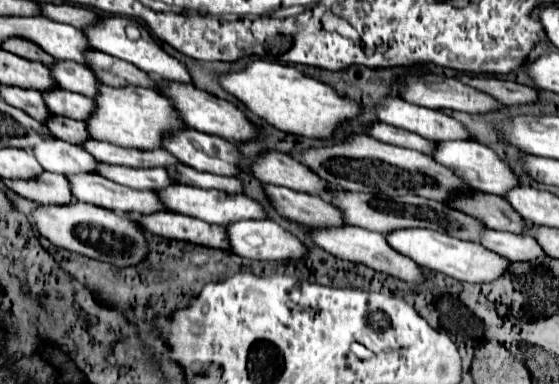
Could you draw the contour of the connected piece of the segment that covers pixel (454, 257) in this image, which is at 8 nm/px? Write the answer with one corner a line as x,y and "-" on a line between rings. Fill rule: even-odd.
420,228
396,230
396,232
388,234
388,244
394,250
398,250
400,254
410,256
416,264
422,264
428,270
442,272
442,274
452,276
452,278
462,280
462,282
490,284
490,282
502,278
506,274
506,268
512,264
504,256
498,256
496,252
490,252
488,248
482,248
476,242
464,242
464,240
446,236
446,234
440,234
434,230
420,230

